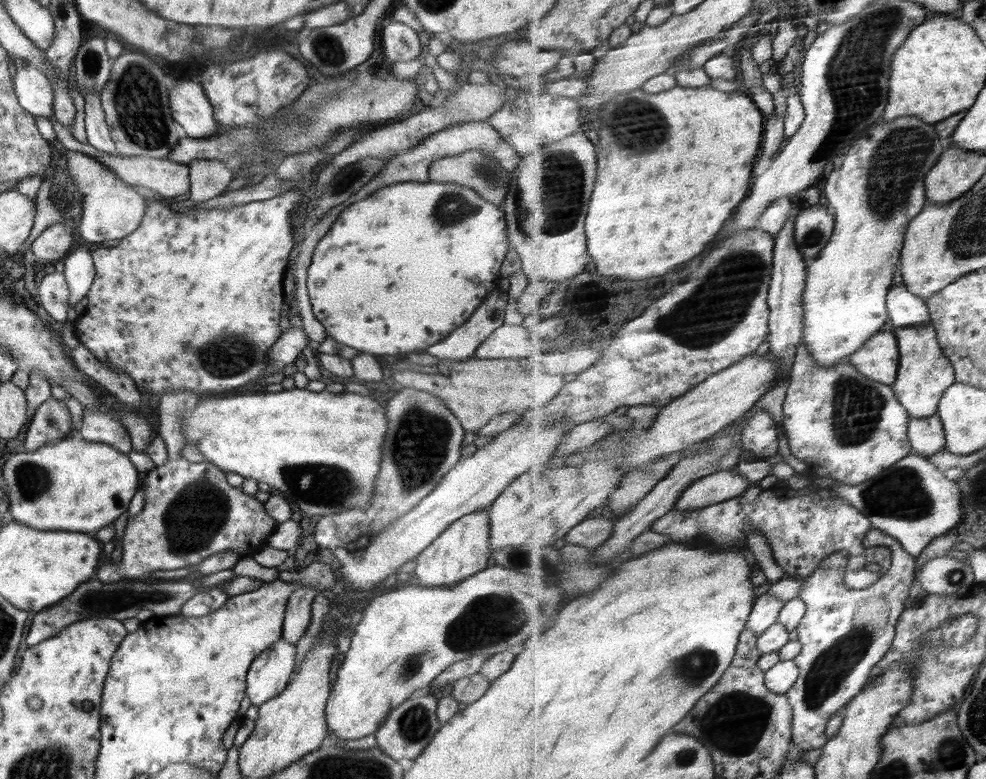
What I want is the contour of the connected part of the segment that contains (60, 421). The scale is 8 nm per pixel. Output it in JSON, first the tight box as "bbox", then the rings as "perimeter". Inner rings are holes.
{"bbox":[24,397,74,452],"perimeter":[[[54,397],[44,401],[32,415],[24,438],[26,451],[33,452],[42,446],[56,444],[74,433],[71,414],[66,403]]]}

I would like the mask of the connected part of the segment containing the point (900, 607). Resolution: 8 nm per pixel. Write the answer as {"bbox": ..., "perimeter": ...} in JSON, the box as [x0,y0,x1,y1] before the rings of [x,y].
{"bbox":[786,529,917,752],"perimeter":[[[872,529],[865,544],[893,553],[893,568],[876,584],[862,590],[847,586],[844,574],[849,555],[848,551],[839,550],[807,578],[800,591],[799,597],[808,604],[808,612],[797,628],[804,648],[795,660],[802,673],[786,695],[795,708],[795,742],[804,752],[828,744],[825,734],[832,716],[844,711],[865,690],[876,665],[894,648],[906,600],[912,596],[917,558],[898,538],[882,529]]]}

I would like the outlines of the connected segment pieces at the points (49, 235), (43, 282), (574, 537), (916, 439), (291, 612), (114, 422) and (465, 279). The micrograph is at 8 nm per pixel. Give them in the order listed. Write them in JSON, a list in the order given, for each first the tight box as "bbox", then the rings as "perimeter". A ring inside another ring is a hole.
[{"bbox":[30,224,74,266],"perimeter":[[[54,224],[42,231],[32,242],[30,250],[36,256],[36,265],[44,266],[47,263],[56,264],[66,254],[71,252],[74,238],[63,225]]]},{"bbox":[37,270,70,322],"perimeter":[[[60,270],[44,273],[37,281],[39,304],[56,322],[68,322],[66,314],[70,308],[70,290]]]},{"bbox":[564,516,615,552],"perimeter":[[[602,516],[588,518],[567,534],[564,543],[584,546],[596,552],[615,534],[615,524]]]},{"bbox":[909,414,947,454],"perimeter":[[[938,414],[928,418],[913,418],[909,430],[909,438],[916,454],[938,454],[947,447],[947,431],[943,418]]]},{"bbox":[281,585,318,644],"perimeter":[[[302,585],[294,589],[284,611],[284,622],[282,625],[281,638],[297,644],[300,637],[305,636],[306,629],[311,621],[311,608],[314,597],[318,594],[316,588]]]},{"bbox":[76,412,133,454],"perimeter":[[[84,412],[82,427],[76,436],[89,442],[102,443],[110,446],[120,454],[133,452],[131,439],[124,427],[112,412]]]},{"bbox":[307,180,508,354],"perimeter":[[[430,180],[421,182],[398,182],[384,186],[374,196],[348,206],[340,218],[330,226],[324,238],[318,242],[312,258],[312,266],[307,268],[307,292],[310,298],[313,315],[325,328],[326,334],[332,336],[340,344],[348,344],[360,352],[368,354],[409,354],[411,352],[424,352],[428,346],[436,344],[446,338],[450,331],[464,324],[480,303],[494,290],[503,286],[504,275],[508,267],[506,255],[508,247],[507,224],[503,209],[496,208],[484,198],[467,186],[452,183],[437,183]]]}]

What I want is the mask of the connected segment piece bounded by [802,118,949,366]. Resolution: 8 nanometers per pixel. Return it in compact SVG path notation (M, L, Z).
M900 118L896 122L884 122L876 128L868 129L863 136L847 150L847 157L843 165L834 170L829 176L825 185L825 193L830 202L830 209L836 216L836 231L826 249L819 256L810 261L808 271L808 285L806 285L806 293L804 293L804 306L806 306L806 329L802 344L808 346L812 357L818 360L820 366L836 366L838 362L848 361L849 357L858 353L862 346L878 333L882 333L882 328L888 324L891 318L891 313L888 308L888 297L891 293L891 288L894 286L896 272L898 272L898 262L902 260L904 245L907 241L908 230L911 229L911 222L927 208L928 192L927 192L927 176L932 169L938 164L939 160L946 152L949 145L948 140L943 140L936 132L936 128L932 124L920 122L920 118Z

